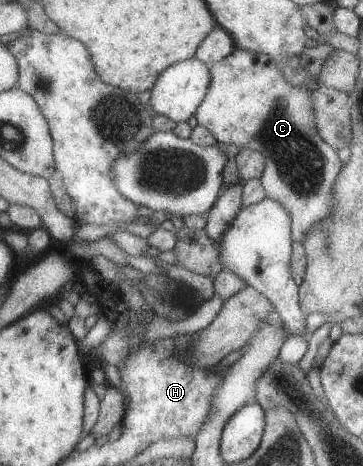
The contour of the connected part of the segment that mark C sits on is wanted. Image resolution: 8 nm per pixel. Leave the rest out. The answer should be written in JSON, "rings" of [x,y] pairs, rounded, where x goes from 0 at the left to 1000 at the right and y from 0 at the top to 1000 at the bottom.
{"rings":[[[645,103],[620,124],[581,137],[573,152],[570,197],[534,240],[543,266],[579,283],[598,307],[645,309],[661,320],[702,320],[725,335],[727,363],[713,384],[727,403],[727,425],[785,446],[802,474],[802,515],[835,524],[840,502],[879,472],[912,464],[917,455],[912,403],[934,365],[945,361],[945,348],[934,343],[926,322],[890,305],[873,288],[854,195],[824,185],[796,185],[763,139],[752,129],[741,129],[741,120],[675,112],[656,103]]]}

